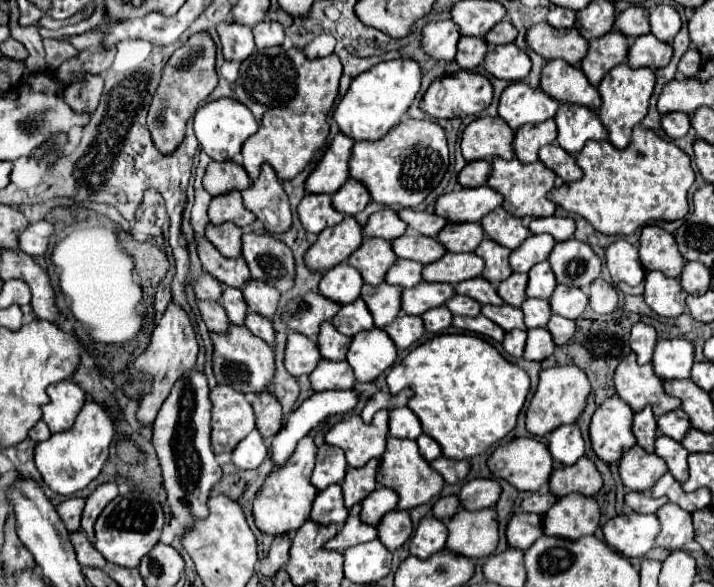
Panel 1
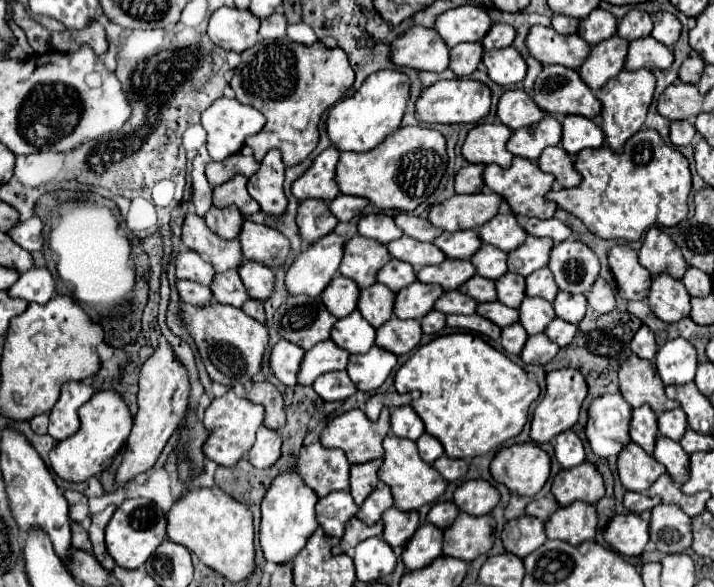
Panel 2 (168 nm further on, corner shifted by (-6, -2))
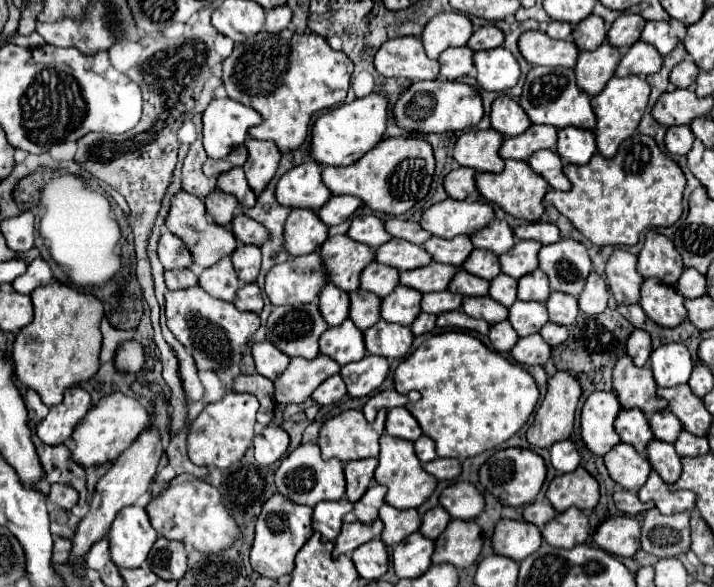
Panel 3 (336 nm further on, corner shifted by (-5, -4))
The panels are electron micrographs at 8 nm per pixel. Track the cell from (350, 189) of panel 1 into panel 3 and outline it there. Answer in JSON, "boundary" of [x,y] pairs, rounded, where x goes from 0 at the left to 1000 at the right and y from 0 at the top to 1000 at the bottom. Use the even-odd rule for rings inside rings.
{"boundary":[[[465,336],[448,359],[445,359],[445,370],[459,383],[476,383],[482,380],[501,353],[507,349],[507,342],[501,336]]]}

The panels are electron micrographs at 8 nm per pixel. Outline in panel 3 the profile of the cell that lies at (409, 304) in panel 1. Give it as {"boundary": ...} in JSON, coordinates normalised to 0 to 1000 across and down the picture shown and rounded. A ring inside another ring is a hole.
{"boundary":[[[557,486],[541,509],[535,509],[532,537],[538,547],[574,557],[588,533],[588,513],[591,513],[588,496]]]}

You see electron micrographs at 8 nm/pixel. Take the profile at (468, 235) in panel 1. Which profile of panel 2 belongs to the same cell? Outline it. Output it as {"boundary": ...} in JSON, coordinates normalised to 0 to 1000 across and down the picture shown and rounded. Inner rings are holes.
{"boundary":[[[665,394],[648,397],[620,397],[606,411],[629,441],[660,441],[674,421],[674,407]]]}

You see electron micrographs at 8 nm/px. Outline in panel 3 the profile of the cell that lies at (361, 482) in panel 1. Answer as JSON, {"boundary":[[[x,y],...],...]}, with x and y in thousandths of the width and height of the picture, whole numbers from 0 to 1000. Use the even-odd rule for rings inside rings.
{"boundary":[[[507,782],[507,785],[490,785],[482,796],[485,809],[485,847],[490,857],[501,857],[507,843],[515,836],[515,830],[524,823],[524,802],[527,802],[527,782]]]}

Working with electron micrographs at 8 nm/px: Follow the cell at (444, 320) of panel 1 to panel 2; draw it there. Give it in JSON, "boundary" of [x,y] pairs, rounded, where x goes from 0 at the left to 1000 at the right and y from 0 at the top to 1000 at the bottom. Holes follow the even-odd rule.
{"boundary":[[[601,530],[587,550],[590,550],[592,567],[612,567],[612,564],[618,564],[623,557],[623,533]]]}

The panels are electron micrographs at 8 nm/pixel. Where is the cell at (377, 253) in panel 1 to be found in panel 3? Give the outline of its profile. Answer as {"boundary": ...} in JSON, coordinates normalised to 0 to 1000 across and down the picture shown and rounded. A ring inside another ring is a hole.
{"boundary":[[[471,400],[448,421],[448,438],[459,458],[462,482],[490,499],[504,492],[504,465],[524,445],[524,428],[487,400]]]}

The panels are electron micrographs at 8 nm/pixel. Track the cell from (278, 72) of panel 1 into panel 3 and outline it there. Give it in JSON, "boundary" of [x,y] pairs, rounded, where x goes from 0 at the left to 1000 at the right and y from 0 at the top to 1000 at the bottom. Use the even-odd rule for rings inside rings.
{"boundary":[[[398,49],[389,60],[364,53],[356,63],[350,63],[345,73],[331,77],[325,94],[319,101],[314,101],[311,121],[314,121],[311,138],[314,138],[319,165],[339,179],[350,179],[353,186],[359,186],[367,196],[367,210],[361,216],[353,216],[347,223],[347,230],[353,237],[381,237],[389,247],[389,254],[395,261],[401,261],[401,257],[417,254],[426,244],[426,237],[431,230],[434,199],[440,193],[445,193],[448,186],[468,182],[485,169],[496,107],[479,87],[468,87],[457,73],[457,66],[448,60],[440,60],[440,56],[417,60],[417,56],[409,56],[406,49]]]}

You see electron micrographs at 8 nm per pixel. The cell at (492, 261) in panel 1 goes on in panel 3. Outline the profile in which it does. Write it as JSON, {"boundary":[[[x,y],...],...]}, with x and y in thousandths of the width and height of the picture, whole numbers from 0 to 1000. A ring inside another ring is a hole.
{"boundary":[[[664,424],[647,455],[655,465],[683,475],[683,479],[689,479],[695,468],[703,465],[700,448],[697,448],[697,434],[692,434],[689,428],[681,428],[681,424]]]}

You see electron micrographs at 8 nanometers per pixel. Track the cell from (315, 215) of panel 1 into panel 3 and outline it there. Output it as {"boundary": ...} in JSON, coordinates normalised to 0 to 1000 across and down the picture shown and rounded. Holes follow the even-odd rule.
{"boundary":[[[409,356],[398,390],[406,434],[429,434],[451,421],[459,407],[459,387],[437,356]]]}

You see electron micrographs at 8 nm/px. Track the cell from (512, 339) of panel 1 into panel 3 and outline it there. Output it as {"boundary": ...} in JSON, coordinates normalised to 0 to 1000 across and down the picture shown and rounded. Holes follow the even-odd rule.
{"boundary":[[[703,547],[703,550],[695,550],[689,554],[686,560],[686,584],[695,598],[714,598],[720,591],[720,584],[725,581],[725,567],[720,564],[720,557],[714,557],[714,550]]]}

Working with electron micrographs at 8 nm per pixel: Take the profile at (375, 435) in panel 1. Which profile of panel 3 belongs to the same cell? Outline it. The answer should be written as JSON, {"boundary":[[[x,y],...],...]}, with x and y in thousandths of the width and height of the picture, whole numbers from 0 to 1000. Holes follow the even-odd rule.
{"boundary":[[[490,697],[482,700],[465,714],[459,714],[451,731],[448,731],[448,748],[445,748],[445,761],[451,768],[451,782],[465,782],[473,779],[476,785],[499,785],[499,782],[515,782],[515,779],[527,779],[532,772],[532,758],[529,748],[538,738],[538,721],[541,721],[541,697],[532,697],[527,707],[524,721],[515,721],[507,707],[507,700],[501,697]]]}

